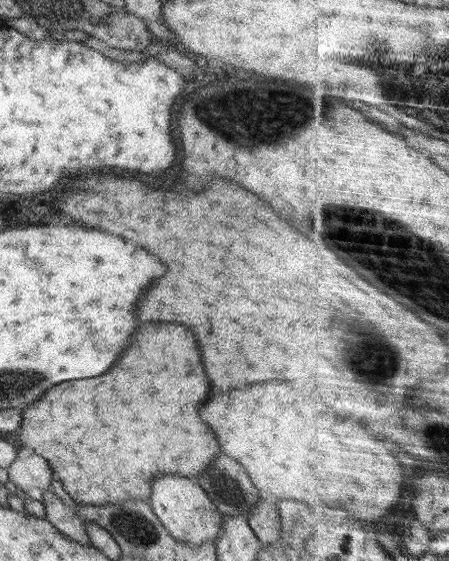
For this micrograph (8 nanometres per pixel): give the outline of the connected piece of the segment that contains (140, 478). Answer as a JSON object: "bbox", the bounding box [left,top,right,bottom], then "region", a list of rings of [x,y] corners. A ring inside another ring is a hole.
{"bbox":[19,323,221,505],"region":[[[141,323],[127,349],[107,373],[93,379],[59,383],[35,403],[29,403],[22,411],[19,441],[47,459],[51,471],[75,502],[99,505],[125,500],[149,501],[151,481],[155,477],[179,473],[193,479],[221,453],[213,431],[197,415],[199,405],[209,397],[207,393],[209,379],[205,377],[193,331],[177,323]]]}

